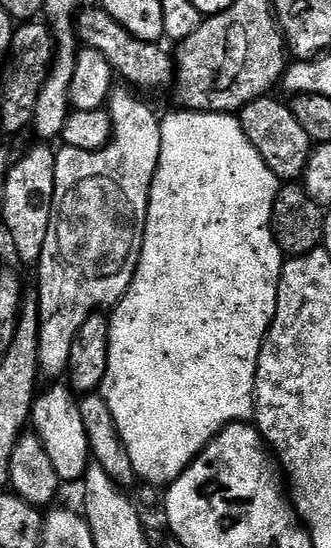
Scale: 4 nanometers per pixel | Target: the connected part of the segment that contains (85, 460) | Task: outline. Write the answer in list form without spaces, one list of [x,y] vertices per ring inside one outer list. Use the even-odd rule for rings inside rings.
[[[69,385],[54,386],[37,395],[32,411],[32,430],[41,439],[48,460],[58,479],[63,483],[81,483],[92,462],[90,445],[86,436],[86,425],[78,411],[79,403]],[[71,394],[71,395],[70,395]]]

